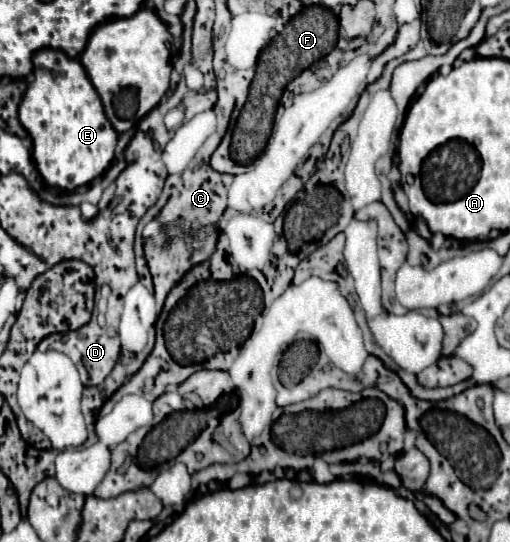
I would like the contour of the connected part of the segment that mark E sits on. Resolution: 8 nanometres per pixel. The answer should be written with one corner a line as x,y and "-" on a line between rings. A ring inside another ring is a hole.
47,48
33,56
33,82
19,106
19,120
33,140
35,168
51,188
73,192
101,176
113,162
119,134
109,124
81,62
61,50

